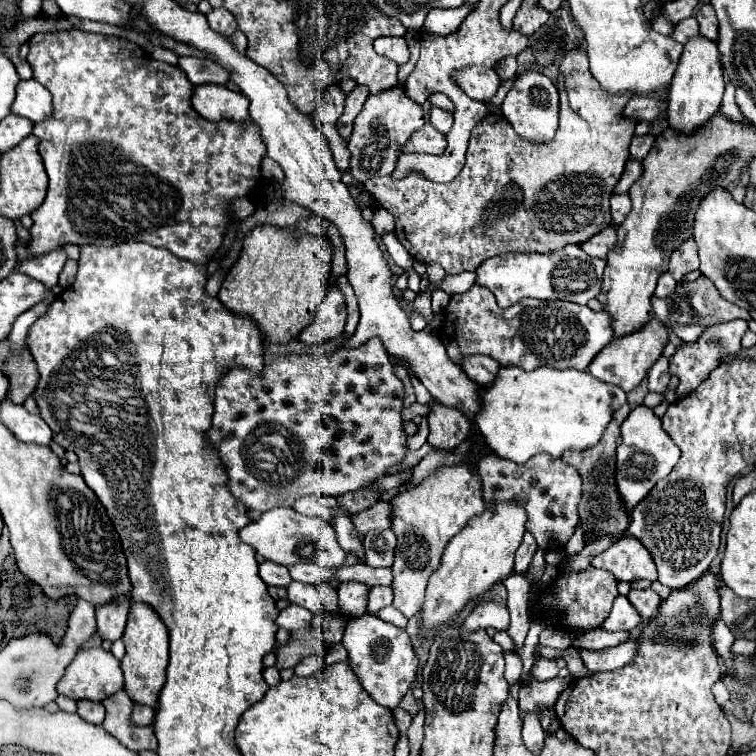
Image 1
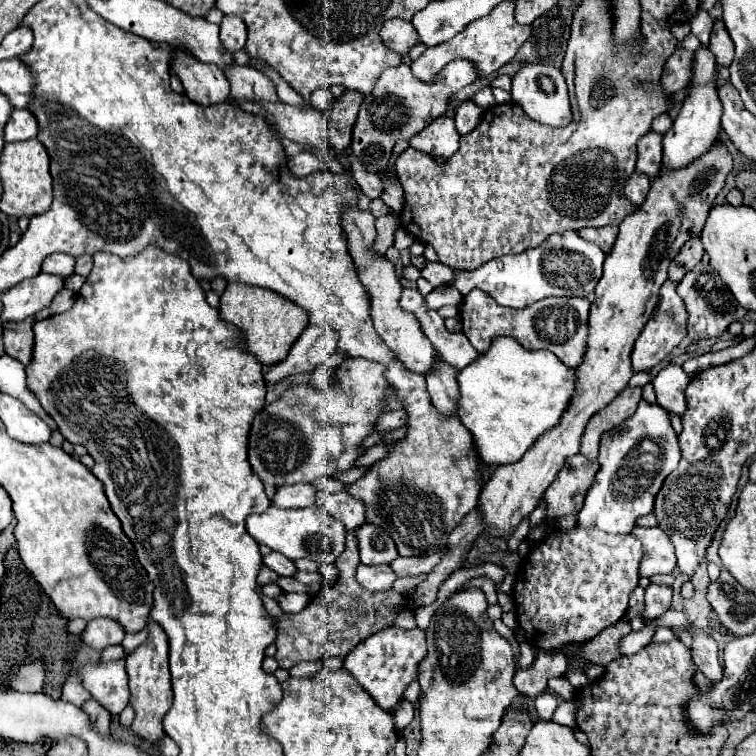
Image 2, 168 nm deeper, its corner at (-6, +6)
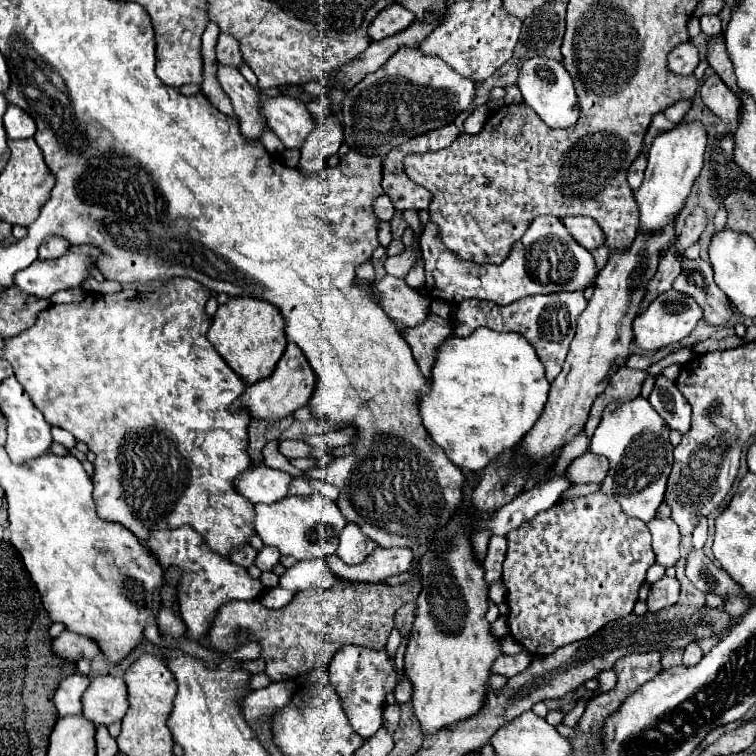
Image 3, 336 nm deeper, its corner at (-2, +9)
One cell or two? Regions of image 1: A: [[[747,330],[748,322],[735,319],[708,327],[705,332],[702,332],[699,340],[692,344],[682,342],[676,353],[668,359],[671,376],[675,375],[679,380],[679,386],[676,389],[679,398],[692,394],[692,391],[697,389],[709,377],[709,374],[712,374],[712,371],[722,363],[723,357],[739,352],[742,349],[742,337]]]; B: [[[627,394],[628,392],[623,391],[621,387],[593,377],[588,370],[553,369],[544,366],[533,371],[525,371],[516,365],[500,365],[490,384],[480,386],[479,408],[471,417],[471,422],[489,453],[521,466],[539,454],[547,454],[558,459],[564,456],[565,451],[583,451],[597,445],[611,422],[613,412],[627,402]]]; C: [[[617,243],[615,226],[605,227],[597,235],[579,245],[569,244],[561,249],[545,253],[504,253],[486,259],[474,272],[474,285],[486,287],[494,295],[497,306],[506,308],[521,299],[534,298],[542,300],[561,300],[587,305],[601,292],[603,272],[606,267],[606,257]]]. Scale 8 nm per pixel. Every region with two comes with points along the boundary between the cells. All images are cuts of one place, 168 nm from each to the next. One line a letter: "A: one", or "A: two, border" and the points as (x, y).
A: one
B: one
C: two, border (578, 246), (588, 254), (605, 260)

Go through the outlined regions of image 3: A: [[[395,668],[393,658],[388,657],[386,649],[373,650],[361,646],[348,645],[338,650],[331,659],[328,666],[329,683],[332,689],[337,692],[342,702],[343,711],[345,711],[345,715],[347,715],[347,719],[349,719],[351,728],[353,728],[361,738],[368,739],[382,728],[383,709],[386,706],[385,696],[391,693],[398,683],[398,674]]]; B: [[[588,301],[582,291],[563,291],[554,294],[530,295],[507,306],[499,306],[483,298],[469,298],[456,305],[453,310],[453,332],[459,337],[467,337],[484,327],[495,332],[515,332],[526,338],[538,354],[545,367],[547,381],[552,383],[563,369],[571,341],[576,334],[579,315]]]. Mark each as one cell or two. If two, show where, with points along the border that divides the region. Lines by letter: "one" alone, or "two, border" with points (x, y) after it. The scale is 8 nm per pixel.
A: one
B: one

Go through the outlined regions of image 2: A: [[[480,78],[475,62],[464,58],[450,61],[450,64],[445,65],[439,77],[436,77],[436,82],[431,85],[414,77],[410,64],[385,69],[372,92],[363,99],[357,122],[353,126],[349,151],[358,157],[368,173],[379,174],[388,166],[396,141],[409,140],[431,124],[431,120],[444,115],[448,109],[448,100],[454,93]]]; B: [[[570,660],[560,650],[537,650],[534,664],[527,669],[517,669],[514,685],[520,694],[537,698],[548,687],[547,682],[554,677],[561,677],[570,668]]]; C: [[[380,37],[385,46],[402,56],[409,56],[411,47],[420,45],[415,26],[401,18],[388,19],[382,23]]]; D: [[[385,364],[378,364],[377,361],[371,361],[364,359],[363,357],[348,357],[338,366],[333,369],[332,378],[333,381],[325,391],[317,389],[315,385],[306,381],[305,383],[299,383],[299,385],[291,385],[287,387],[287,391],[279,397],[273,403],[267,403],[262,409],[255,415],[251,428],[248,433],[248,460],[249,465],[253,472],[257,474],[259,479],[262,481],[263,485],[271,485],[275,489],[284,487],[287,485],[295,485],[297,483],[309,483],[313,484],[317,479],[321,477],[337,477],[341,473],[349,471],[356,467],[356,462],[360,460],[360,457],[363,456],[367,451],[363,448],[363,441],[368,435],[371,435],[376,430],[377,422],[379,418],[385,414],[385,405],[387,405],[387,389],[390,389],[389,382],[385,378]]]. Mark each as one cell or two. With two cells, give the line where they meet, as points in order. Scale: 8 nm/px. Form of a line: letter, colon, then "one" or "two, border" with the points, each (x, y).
A: one
B: one
C: one
D: one

